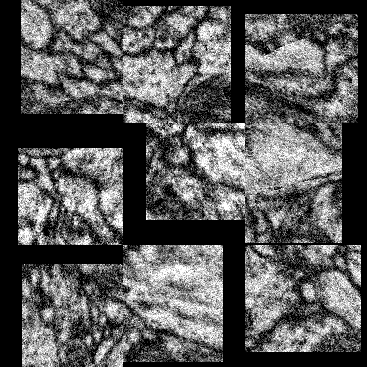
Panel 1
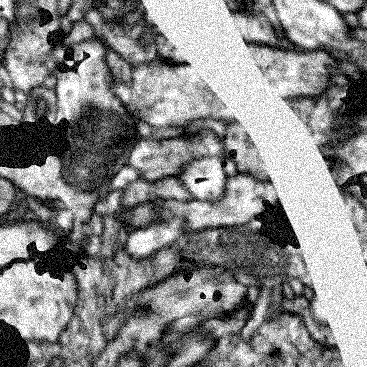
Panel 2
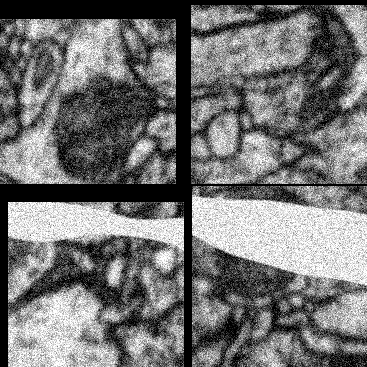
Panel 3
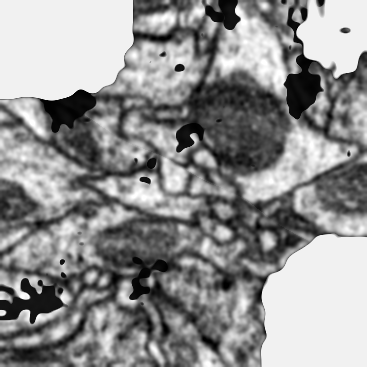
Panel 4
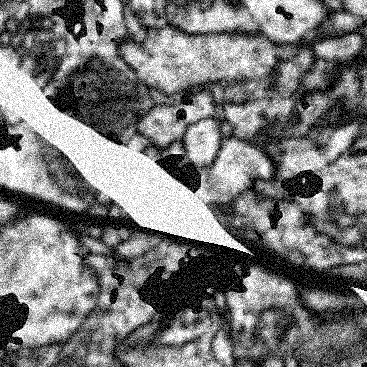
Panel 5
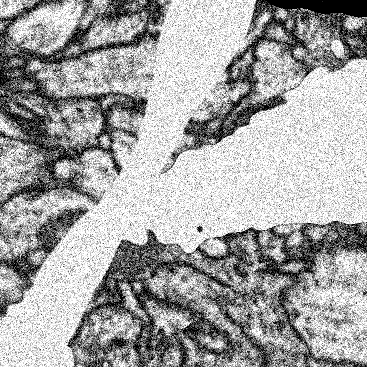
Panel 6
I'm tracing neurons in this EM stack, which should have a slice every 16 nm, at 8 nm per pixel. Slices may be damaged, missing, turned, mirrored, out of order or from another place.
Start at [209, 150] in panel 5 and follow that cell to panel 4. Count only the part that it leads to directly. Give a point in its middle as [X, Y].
[176, 173]

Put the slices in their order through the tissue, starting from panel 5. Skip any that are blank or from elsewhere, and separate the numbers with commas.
5, 1, 6, 2, 3, 4

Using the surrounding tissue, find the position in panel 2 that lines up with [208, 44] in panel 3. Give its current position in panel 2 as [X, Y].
[183, 76]

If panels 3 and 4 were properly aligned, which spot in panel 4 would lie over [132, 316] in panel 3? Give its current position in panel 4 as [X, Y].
[248, 271]

